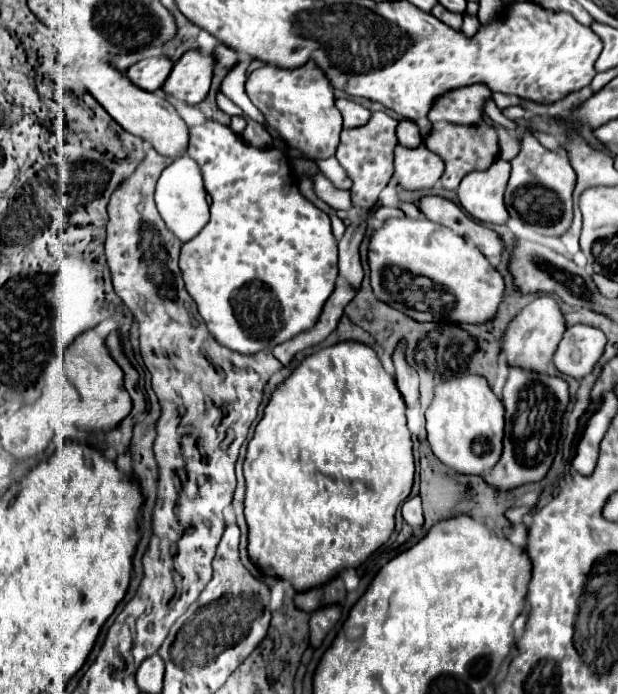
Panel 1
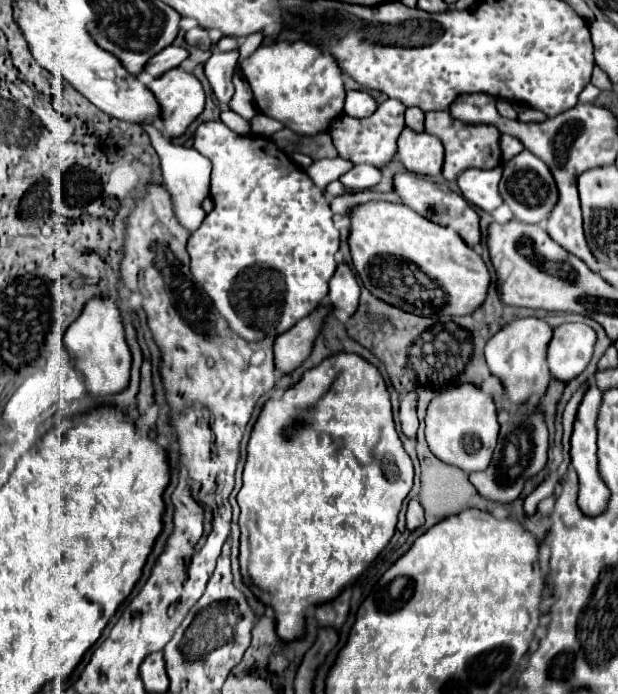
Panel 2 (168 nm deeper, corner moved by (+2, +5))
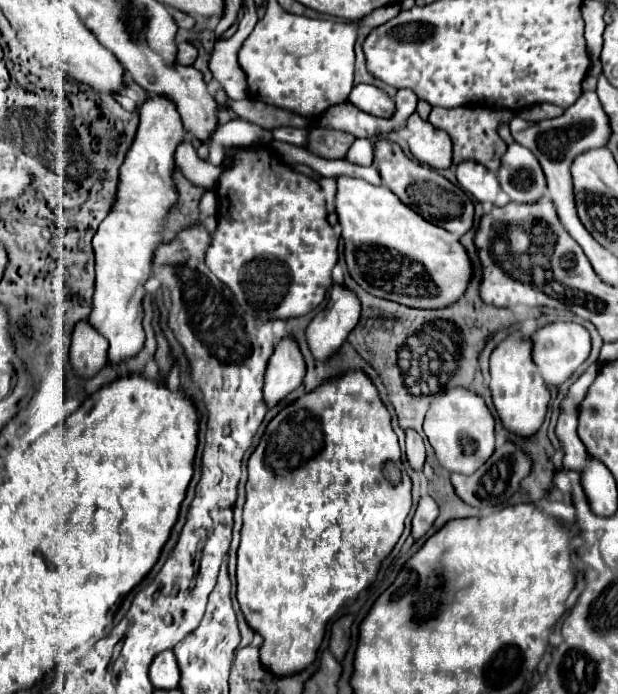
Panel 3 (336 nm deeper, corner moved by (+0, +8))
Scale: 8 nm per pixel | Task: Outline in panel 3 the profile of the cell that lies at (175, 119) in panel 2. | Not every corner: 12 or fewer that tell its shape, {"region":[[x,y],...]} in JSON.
{"region":[[148,95],[92,245],[108,363],[144,347],[142,285],[188,131]]}

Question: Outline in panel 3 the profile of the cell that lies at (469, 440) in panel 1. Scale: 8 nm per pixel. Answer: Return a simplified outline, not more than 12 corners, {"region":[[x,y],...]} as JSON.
{"region":[[438,393],[424,433],[442,467],[470,475],[494,453],[478,393]]}

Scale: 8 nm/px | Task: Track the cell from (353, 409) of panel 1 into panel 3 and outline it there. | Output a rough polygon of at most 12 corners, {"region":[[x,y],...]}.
{"region":[[352,369],[248,459],[236,597],[274,675],[404,531],[392,415]]}

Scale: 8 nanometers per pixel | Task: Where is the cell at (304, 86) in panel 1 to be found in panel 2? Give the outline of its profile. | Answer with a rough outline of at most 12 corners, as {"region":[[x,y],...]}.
{"region":[[306,40],[240,60],[258,112],[298,134],[344,112],[344,74]]}

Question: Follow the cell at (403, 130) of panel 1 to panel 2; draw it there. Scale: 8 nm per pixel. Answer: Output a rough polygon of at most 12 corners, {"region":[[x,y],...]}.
{"region":[[406,110],[406,126],[416,132],[424,130],[424,112]]}

